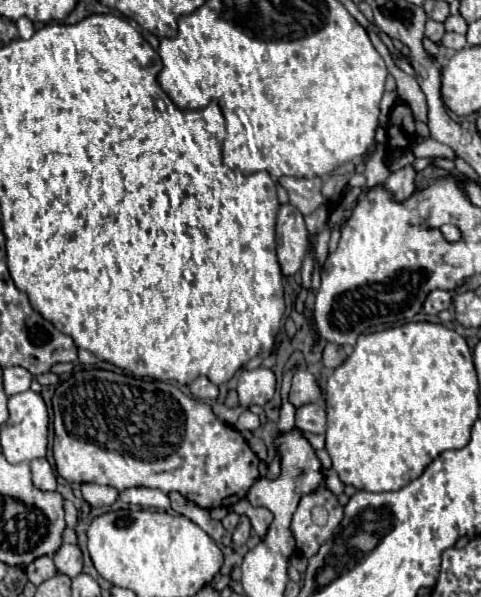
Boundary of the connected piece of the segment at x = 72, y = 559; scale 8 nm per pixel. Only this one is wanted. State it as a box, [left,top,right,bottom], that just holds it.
[53,543,83,577]

